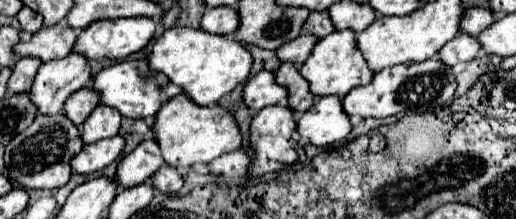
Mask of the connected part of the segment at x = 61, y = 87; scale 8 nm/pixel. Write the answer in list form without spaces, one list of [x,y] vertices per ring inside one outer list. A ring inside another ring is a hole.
[[[71,52],[63,60],[39,66],[29,92],[29,100],[37,106],[37,114],[43,116],[59,114],[63,102],[89,82],[91,82],[91,70],[87,60]]]

